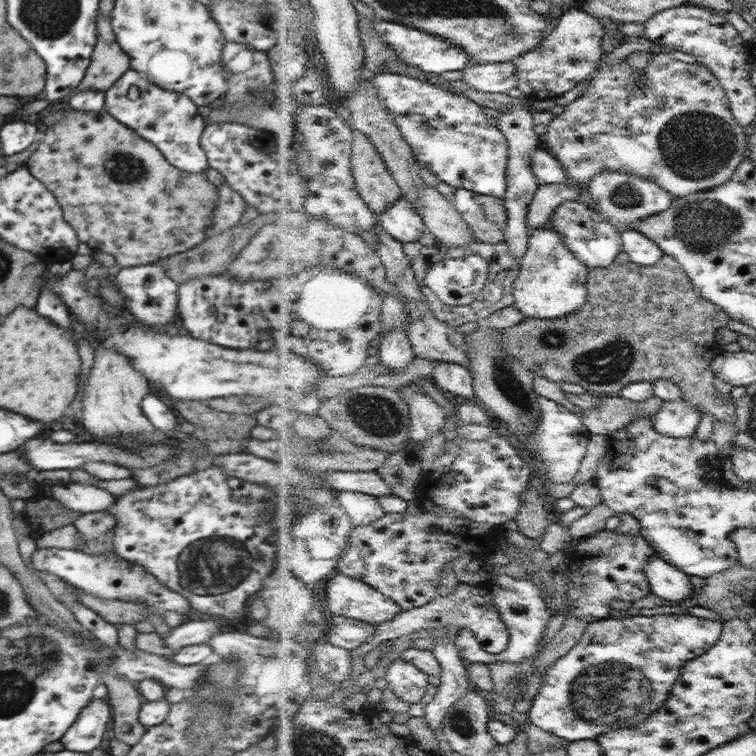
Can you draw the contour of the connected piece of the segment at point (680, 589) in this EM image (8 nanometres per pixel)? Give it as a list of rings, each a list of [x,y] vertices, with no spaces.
[[[662,555],[653,558],[648,568],[648,577],[653,586],[653,595],[656,595],[670,604],[687,603],[694,594],[692,575],[681,567],[674,566]]]

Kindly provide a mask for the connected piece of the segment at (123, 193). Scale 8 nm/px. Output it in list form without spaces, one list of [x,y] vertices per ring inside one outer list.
[[[67,106],[65,115],[51,125],[43,126],[45,135],[40,142],[40,146],[36,148],[36,152],[28,158],[26,166],[32,177],[42,182],[50,193],[54,194],[58,201],[63,214],[63,220],[74,228],[76,236],[80,242],[88,242],[92,244],[92,228],[94,228],[94,246],[100,248],[100,251],[112,254],[115,257],[117,264],[122,267],[142,266],[150,263],[156,263],[158,259],[163,259],[178,253],[185,253],[187,250],[194,248],[207,238],[207,230],[211,226],[210,215],[216,209],[216,203],[219,199],[218,189],[214,184],[208,182],[202,173],[188,173],[178,170],[166,161],[166,158],[158,151],[158,147],[152,142],[147,142],[146,139],[138,136],[131,128],[124,126],[118,122],[109,112],[102,110],[98,113],[86,112],[72,109]]]

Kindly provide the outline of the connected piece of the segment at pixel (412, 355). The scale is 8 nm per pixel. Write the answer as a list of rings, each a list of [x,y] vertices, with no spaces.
[[[404,327],[394,328],[382,337],[380,351],[380,362],[393,369],[408,369],[417,357],[409,332]]]

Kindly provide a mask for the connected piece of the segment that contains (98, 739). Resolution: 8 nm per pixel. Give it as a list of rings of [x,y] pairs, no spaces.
[[[93,699],[80,711],[74,724],[62,735],[59,742],[72,752],[92,752],[101,746],[110,718],[111,706],[108,701]]]

